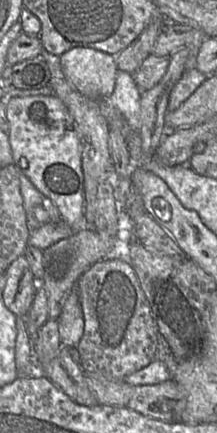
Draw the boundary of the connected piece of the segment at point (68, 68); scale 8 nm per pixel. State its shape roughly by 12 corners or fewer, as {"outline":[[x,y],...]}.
{"outline":[[75,47],[59,56],[69,83],[94,100],[115,86],[115,57]]}

